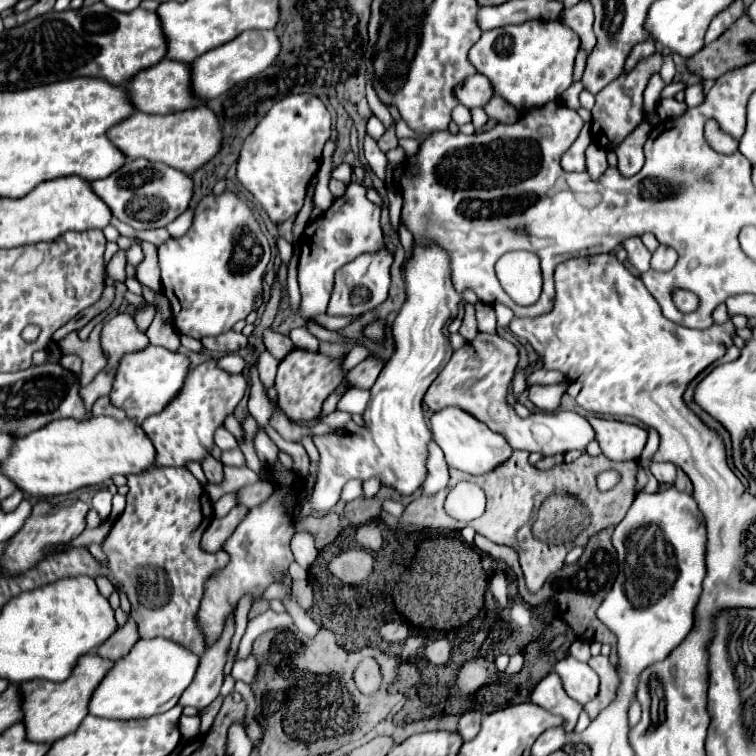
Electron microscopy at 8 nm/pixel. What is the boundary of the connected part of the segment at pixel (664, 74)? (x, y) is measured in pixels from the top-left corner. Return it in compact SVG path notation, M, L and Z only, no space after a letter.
M664 53L664 65L662 65L662 69L660 69L660 77L662 77L664 83L670 83L672 77L674 77L674 61L672 61L672 57L666 55L666 53Z

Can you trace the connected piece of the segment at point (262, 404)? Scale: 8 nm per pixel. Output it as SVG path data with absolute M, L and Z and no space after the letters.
M256 363L250 365L250 399L248 399L248 411L252 413L252 417L260 423L260 425L266 425L268 419L270 419L270 413L272 413L272 405L268 401L268 395L264 391L264 385L262 381L258 379L258 369L256 369Z

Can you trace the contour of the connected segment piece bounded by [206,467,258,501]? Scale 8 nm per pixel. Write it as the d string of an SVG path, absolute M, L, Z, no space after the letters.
M224 467L224 481L220 485L206 485L206 491L210 493L212 501L216 501L220 495L254 485L256 481L258 475L248 467Z

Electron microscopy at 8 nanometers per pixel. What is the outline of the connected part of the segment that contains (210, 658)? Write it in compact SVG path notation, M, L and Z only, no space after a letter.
M230 613L228 621L224 623L224 631L220 639L208 649L208 653L200 657L196 677L192 685L184 691L184 697L180 699L182 707L192 705L196 709L204 709L218 697L222 681L224 681L224 665L228 659L234 631L236 631L236 621L234 621L234 613Z

